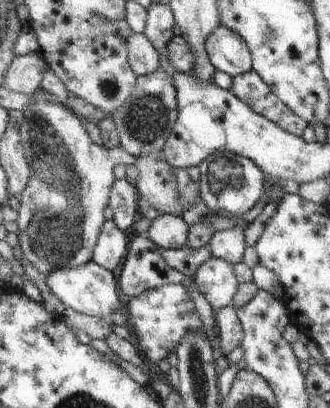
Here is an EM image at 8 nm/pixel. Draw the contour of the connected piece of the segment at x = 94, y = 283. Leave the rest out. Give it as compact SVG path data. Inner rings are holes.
M93 259L89 263L74 268L59 268L44 277L47 287L65 306L79 313L109 319L113 312L121 309L121 299L113 272L101 267Z

